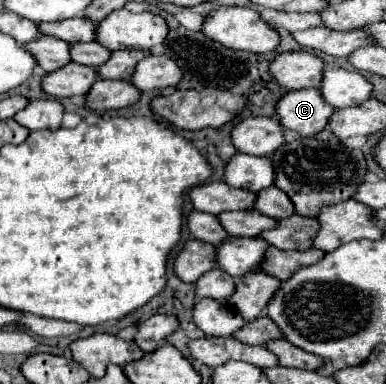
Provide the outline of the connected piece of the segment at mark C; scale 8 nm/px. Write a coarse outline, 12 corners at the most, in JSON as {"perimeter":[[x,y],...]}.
{"perimeter":[[320,90],[286,92],[276,114],[286,130],[314,136],[334,108]]}

